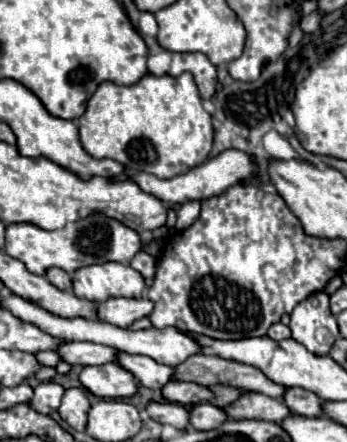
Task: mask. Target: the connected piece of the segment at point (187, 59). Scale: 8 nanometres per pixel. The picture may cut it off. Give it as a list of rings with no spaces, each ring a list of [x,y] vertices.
[[[172,53],[172,65],[168,75],[178,77],[184,71],[190,71],[196,79],[202,99],[210,99],[216,93],[216,67],[202,53]]]

